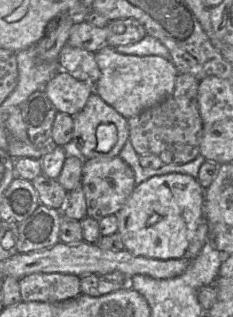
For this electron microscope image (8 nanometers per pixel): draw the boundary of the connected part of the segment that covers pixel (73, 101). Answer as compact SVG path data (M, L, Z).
M61 70L44 86L43 91L58 112L74 116L94 93L94 85Z

